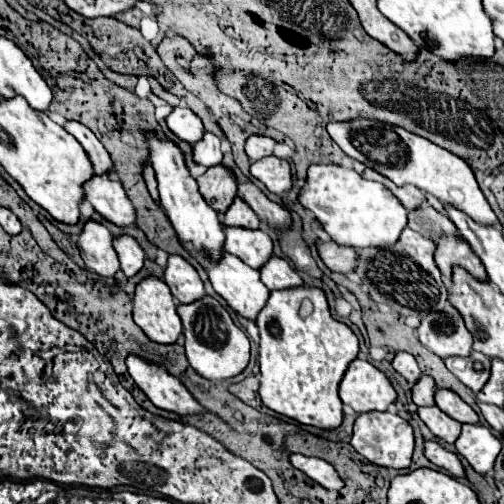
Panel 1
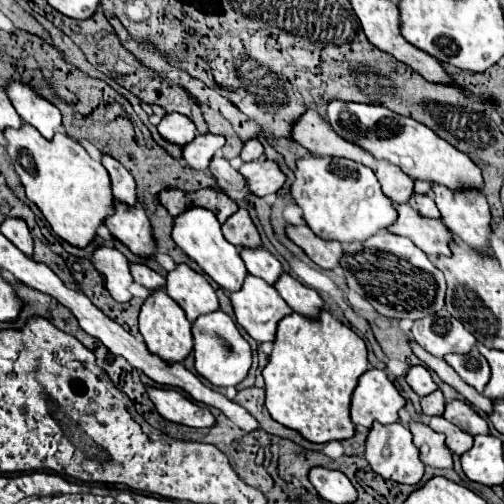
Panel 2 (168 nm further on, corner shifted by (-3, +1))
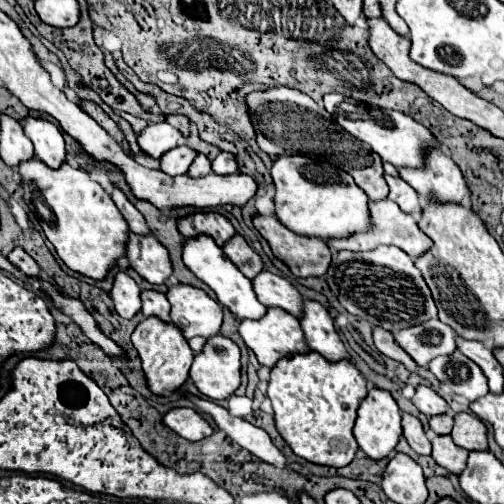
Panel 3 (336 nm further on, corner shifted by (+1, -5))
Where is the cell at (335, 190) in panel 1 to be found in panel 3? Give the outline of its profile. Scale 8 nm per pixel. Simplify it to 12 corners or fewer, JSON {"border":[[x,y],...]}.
{"border":[[278,157],[276,215],[328,241],[372,227],[370,199],[346,171]]}

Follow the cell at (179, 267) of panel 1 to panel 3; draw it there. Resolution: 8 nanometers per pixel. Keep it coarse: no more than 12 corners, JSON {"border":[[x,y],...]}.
{"border":[[176,283],[166,297],[186,339],[220,331],[222,307],[206,291]]}

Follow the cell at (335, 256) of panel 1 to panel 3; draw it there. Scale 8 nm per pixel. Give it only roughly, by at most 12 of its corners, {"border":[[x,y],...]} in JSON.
{"border":[[278,219],[254,227],[296,277],[330,267],[328,243],[296,235]]}

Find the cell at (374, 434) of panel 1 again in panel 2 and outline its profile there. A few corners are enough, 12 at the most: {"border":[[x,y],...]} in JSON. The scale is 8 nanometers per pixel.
{"border":[[400,423],[374,425],[366,461],[380,477],[416,485],[424,463]]}

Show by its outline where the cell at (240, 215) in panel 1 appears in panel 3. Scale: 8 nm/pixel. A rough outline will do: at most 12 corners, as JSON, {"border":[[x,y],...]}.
{"border":[[236,233],[224,243],[226,257],[248,279],[262,271],[260,255]]}

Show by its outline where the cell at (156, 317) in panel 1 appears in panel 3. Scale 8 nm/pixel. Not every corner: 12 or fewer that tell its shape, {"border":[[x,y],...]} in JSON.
{"border":[[156,317],[132,343],[156,395],[184,385],[194,359],[182,331]]}

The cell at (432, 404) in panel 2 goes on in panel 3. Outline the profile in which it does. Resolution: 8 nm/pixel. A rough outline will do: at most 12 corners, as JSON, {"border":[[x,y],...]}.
{"border":[[432,415],[430,429],[438,435],[452,431],[450,415]]}

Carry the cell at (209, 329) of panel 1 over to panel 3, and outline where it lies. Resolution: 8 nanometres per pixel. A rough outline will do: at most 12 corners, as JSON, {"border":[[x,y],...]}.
{"border":[[226,335],[206,339],[190,377],[212,401],[240,387],[240,349]]}

